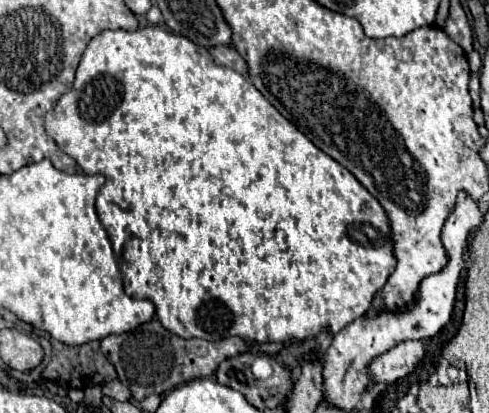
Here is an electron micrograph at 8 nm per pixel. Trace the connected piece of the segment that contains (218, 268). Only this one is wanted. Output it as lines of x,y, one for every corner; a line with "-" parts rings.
145,26
133,32
105,30
95,36
81,58
71,92
45,114
45,130
85,174
105,176
95,208
111,240
125,292
131,298
151,300
155,304
157,320
181,338
219,340
225,336
239,336
253,342
291,342
315,338
321,330
337,334
371,308
373,296
387,282
391,268
395,268
387,214
377,198
373,198
347,168
319,150
285,116
281,116
281,112
247,78
231,68
217,66
205,48
167,28

